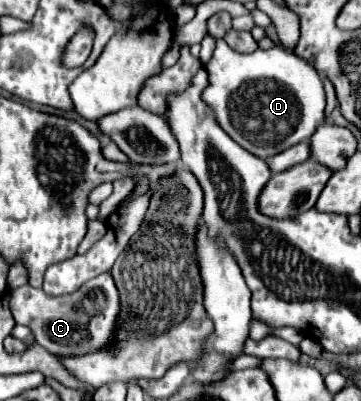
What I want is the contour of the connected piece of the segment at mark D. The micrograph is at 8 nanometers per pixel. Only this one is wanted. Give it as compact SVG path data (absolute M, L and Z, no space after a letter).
M219 38L213 58L205 68L209 72L209 86L203 92L205 102L215 110L221 128L239 146L259 158L269 158L271 154L279 154L295 146L297 142L307 140L315 132L315 126L325 120L325 92L317 70L309 62L305 62L303 58L299 60L297 54L287 52L281 46L275 46L271 50L259 48L253 54L239 54L231 50L223 38Z

